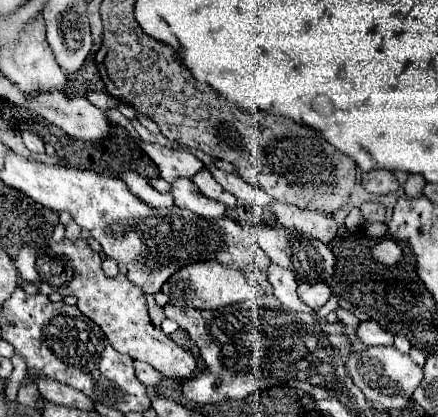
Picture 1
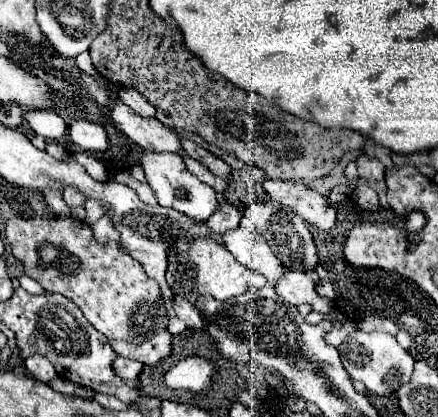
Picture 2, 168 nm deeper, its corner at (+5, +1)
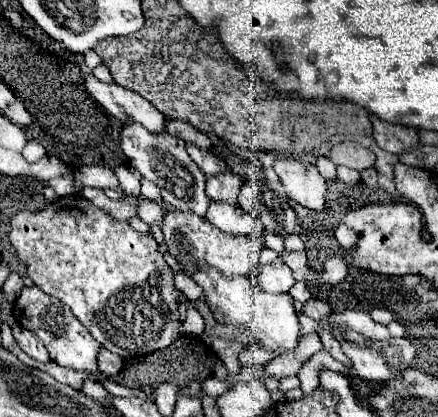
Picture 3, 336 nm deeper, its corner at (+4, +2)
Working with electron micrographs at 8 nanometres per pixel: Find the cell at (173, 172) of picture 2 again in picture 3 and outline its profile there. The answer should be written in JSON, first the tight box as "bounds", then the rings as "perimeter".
{"bounds":[120,120,208,216],"perimeter":[[[130,120],[124,124],[120,132],[120,148],[128,156],[130,164],[154,184],[160,186],[164,202],[168,202],[176,210],[190,210],[198,216],[206,216],[208,208],[208,196],[204,194],[206,176],[202,170],[194,164],[194,160],[188,156],[184,148],[184,140],[178,136],[170,136],[166,132],[150,132],[142,124]]]}

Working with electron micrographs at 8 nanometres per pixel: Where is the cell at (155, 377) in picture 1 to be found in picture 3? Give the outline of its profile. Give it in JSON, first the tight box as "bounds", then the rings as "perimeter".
{"bounds":[98,348,122,376],"perimeter":[[[100,348],[100,352],[98,352],[98,370],[104,376],[114,376],[122,370],[122,358],[118,354],[112,354],[106,348]]]}

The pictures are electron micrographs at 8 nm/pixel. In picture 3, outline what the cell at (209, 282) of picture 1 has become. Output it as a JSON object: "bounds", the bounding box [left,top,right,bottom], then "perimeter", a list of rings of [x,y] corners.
{"bounds":[162,210,262,276],"perimeter":[[[168,210],[162,220],[162,230],[166,238],[166,246],[170,254],[184,264],[184,270],[188,276],[192,276],[194,270],[210,264],[218,268],[226,276],[234,274],[250,274],[260,258],[262,244],[248,236],[234,236],[226,234],[220,228],[214,228],[206,218],[194,214],[194,212],[182,212],[182,210]]]}

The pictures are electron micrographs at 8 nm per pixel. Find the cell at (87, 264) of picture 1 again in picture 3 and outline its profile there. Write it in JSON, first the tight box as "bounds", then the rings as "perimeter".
{"bounds":[10,194,180,358],"perimeter":[[[72,194],[56,198],[44,210],[18,212],[12,218],[10,242],[18,258],[26,264],[32,282],[46,294],[68,304],[86,330],[110,352],[122,358],[150,354],[170,346],[180,336],[180,290],[174,286],[174,270],[158,252],[158,242],[150,232],[138,232],[126,220],[118,222],[106,210]]]}

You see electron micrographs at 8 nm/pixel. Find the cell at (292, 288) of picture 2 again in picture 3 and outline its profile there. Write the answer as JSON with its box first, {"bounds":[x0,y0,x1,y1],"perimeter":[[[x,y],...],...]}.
{"bounds":[256,258,296,294],"perimeter":[[[276,258],[270,264],[258,264],[256,282],[264,292],[284,294],[294,286],[296,280],[292,276],[292,270],[280,258]]]}

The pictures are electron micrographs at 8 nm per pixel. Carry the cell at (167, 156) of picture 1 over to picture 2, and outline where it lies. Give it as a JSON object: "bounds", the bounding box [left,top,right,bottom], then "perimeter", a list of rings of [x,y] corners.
{"bounds":[111,101,181,153],"perimeter":[[[113,101],[111,103],[111,115],[115,125],[133,139],[141,149],[153,151],[153,153],[181,153],[181,141],[179,137],[163,127],[157,119],[143,119],[135,115],[125,103]]]}

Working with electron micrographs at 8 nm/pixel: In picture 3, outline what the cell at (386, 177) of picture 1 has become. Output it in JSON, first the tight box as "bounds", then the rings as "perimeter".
{"bounds":[328,142,376,170],"perimeter":[[[342,142],[342,144],[332,146],[332,150],[328,152],[328,158],[334,164],[344,164],[344,166],[354,168],[354,170],[370,168],[370,166],[374,166],[374,160],[376,160],[374,152],[364,148],[358,142]]]}

